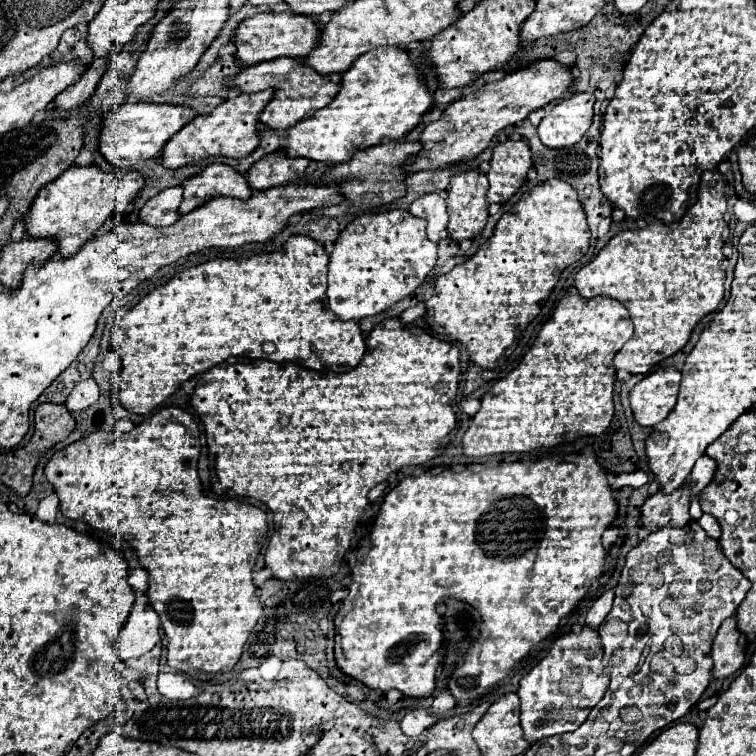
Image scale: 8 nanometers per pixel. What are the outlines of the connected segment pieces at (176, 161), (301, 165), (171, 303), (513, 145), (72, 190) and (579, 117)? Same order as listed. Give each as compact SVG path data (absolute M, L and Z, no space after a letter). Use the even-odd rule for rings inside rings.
M267 88L263 92L255 92L255 94L237 94L235 98L227 98L221 106L217 106L213 112L209 114L201 114L195 116L193 122L189 122L187 126L183 126L163 148L161 160L167 168L177 170L185 164L203 160L207 156L227 156L227 158L243 158L247 154L251 154L261 138L259 138L259 114L263 112L263 108L269 104L269 100L273 98L273 88Z
M271 152L249 168L247 182L255 190L267 190L303 178L307 166L309 160L305 158L291 158L285 152Z
M291 236L281 250L255 254L247 260L215 258L183 270L167 284L149 292L113 328L113 350L119 354L119 400L133 414L149 414L169 398L181 382L207 372L229 358L263 358L271 362L293 362L317 372L349 372L365 354L365 340L355 320L343 322L327 306L329 256L317 240Z
M503 142L493 148L487 202L507 202L525 182L529 168L533 166L531 148L527 142Z
M71 166L57 180L45 184L45 188L41 188L35 196L29 216L25 218L27 234L37 238L53 236L55 240L59 240L57 252L63 258L75 256L75 252L79 252L83 244L91 240L95 232L105 224L111 212L131 204L143 190L143 186L145 178L141 176L141 172L115 174L103 172L97 166Z
M573 94L571 98L549 102L537 126L541 142L547 148L569 148L577 144L593 122L593 104L593 94Z

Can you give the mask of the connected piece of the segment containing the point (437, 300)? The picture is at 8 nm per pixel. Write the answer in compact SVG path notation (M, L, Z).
M553 178L531 188L521 196L511 212L501 216L493 238L489 238L485 246L481 246L469 260L457 264L453 270L435 280L433 294L425 302L427 324L441 328L447 338L463 344L471 362L481 368L493 368L497 358L517 342L519 332L525 330L525 326L539 314L541 304L549 298L553 286L557 284L559 274L587 252L589 240L591 232L573 186Z

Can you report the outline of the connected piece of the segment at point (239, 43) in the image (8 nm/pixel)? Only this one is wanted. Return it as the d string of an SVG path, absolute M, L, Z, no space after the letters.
M291 10L281 14L255 14L241 22L241 26L235 32L235 46L237 46L237 58L245 66L253 66L257 62L273 60L279 56L291 56L291 58L305 58L309 52L313 52L319 46L321 28L315 20L303 14L293 14Z

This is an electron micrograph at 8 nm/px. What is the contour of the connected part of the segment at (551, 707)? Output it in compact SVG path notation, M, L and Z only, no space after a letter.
M583 628L579 634L565 634L555 640L549 654L527 674L519 684L521 698L521 728L527 742L537 742L547 736L573 732L581 726L589 710L601 700L609 686L609 668L603 660L603 648L597 630Z

